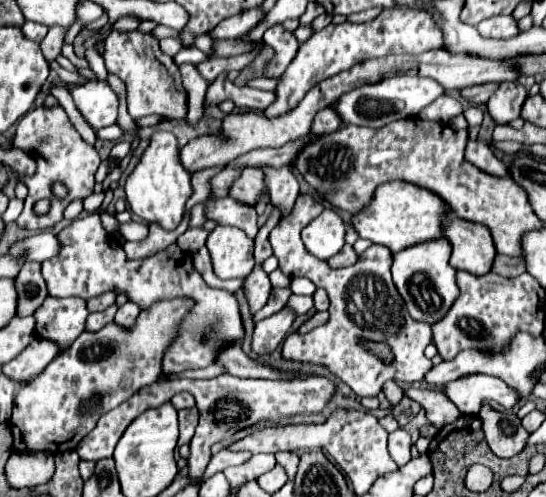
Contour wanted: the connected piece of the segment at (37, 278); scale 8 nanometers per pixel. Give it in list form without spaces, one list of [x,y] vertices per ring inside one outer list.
[[[28,262],[22,266],[22,270],[16,276],[16,288],[18,288],[18,316],[34,314],[36,308],[40,308],[40,304],[48,296],[38,262]]]

